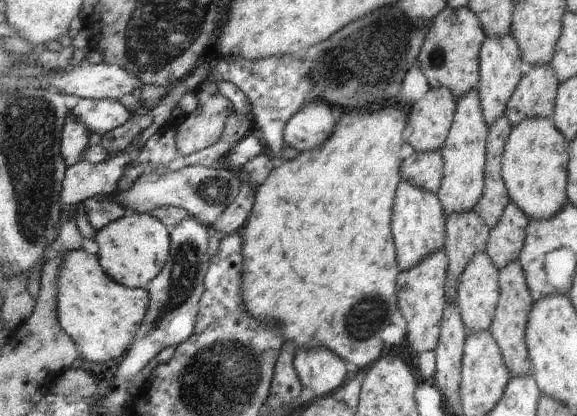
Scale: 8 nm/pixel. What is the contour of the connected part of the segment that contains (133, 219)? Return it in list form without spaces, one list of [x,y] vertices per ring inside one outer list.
[[[137,212],[107,225],[94,237],[99,245],[100,264],[106,275],[131,288],[146,289],[167,266],[171,256],[170,229],[157,217]]]

